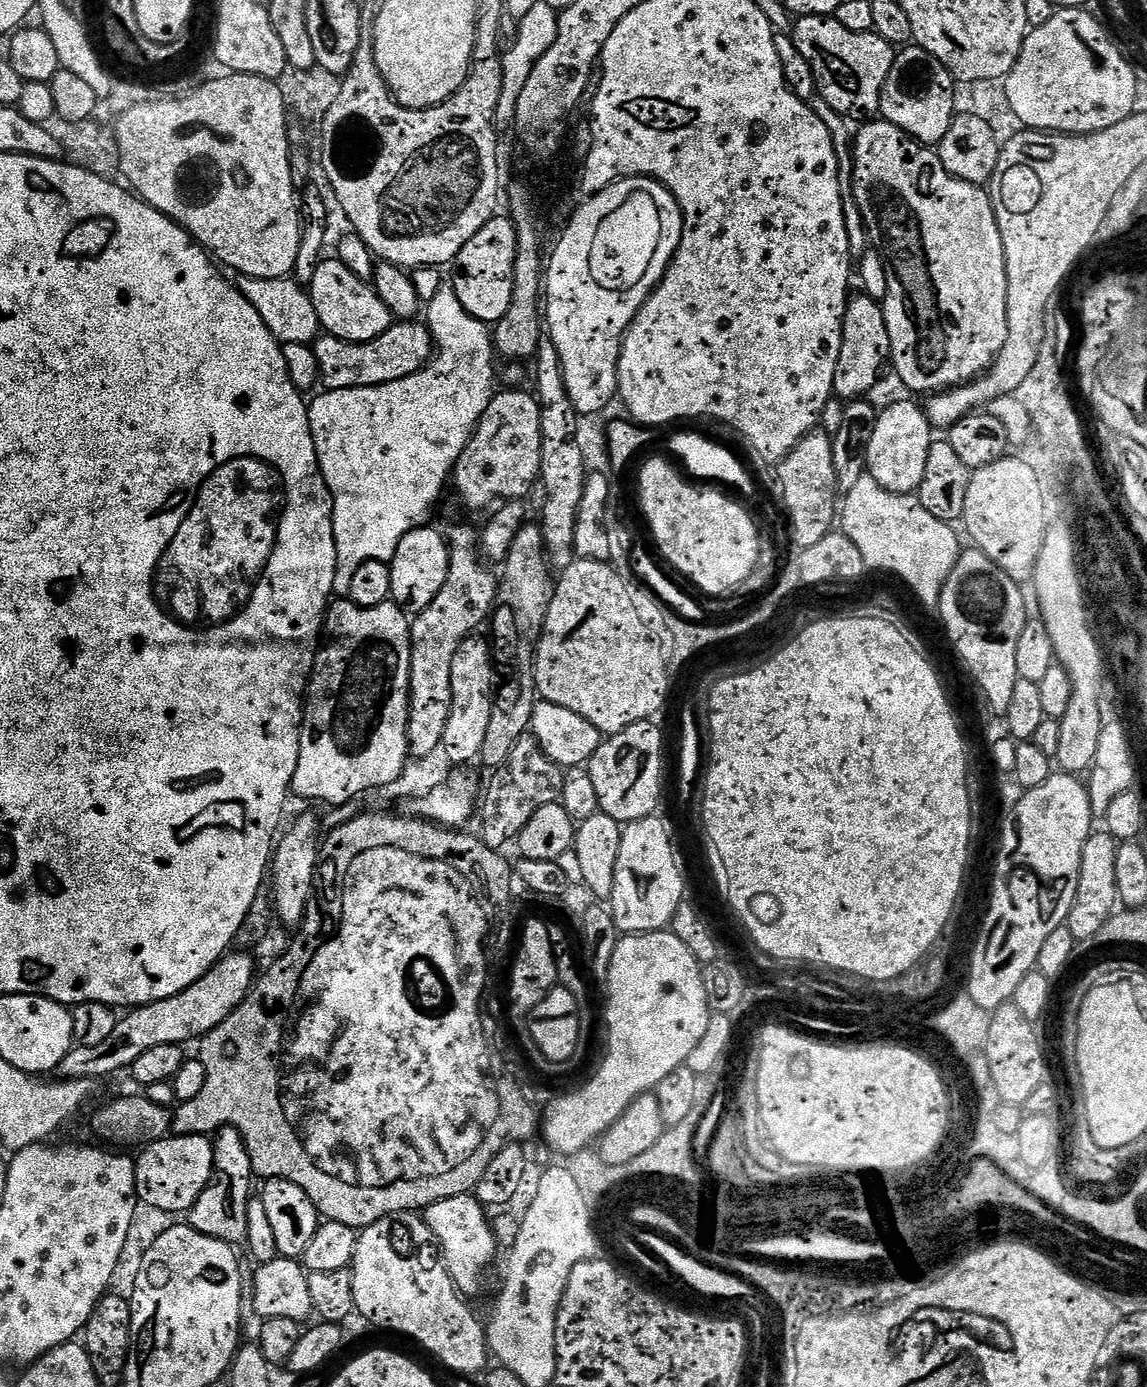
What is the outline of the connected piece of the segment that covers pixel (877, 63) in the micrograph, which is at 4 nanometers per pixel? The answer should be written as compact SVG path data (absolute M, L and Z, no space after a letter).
M835 15L801 16L791 25L790 35L798 54L810 66L816 92L838 115L864 122L879 113L882 90L897 54L894 45L874 31L846 30Z

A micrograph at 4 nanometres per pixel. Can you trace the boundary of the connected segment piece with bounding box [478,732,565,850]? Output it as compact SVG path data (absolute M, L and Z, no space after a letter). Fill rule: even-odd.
M524 733L522 738L515 743L514 748L507 756L507 762L502 767L491 773L491 780L488 784L486 794L482 796L478 820L482 822L480 838L485 846L495 850L503 849L503 845L510 840L515 841L526 826L530 818L537 813L542 806L555 804L559 801L562 792L562 782L565 771L556 763L551 761L540 748L537 740L531 733Z

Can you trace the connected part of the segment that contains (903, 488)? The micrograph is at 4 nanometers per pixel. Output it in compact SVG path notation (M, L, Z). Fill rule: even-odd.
M900 400L881 411L876 418L874 434L867 451L867 475L891 492L903 496L919 493L922 474L926 470L926 454L934 439L934 429L928 420L927 411L912 400Z

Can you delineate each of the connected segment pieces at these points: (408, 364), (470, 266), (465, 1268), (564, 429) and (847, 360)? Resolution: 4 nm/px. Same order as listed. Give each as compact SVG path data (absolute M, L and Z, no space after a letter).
M393 322L382 335L370 342L350 342L337 336L321 334L311 345L314 358L317 359L319 383L327 390L350 390L366 386L382 386L386 382L398 382L402 378L410 378L418 370L422 370L434 352L434 341L431 331L424 322Z
M493 215L462 250L458 250L456 259L450 265L452 277L450 283L454 294L458 294L458 302L474 318L484 324L495 326L499 320L510 310L510 298L514 294L514 258L518 238L516 225L507 215Z
M475 1195L446 1198L423 1209L424 1221L430 1226L450 1278L465 1297L473 1298L480 1292L480 1271L496 1256L496 1236L488 1225L486 1209Z
M541 339L534 357L535 364L534 390L542 422L542 454L538 478L546 494L542 504L542 518L538 523L543 532L544 550L549 559L549 567L553 571L561 572L568 569L576 559L573 550L574 528L577 526L577 512L582 502L582 490L585 488L584 480L588 466L584 464L584 452L578 438L580 415L566 394L562 362L551 339Z
M866 294L849 295L842 318L842 350L838 354L838 366L834 370L833 393L844 402L867 397L876 384L884 364L889 363L890 330L886 330L884 309Z

